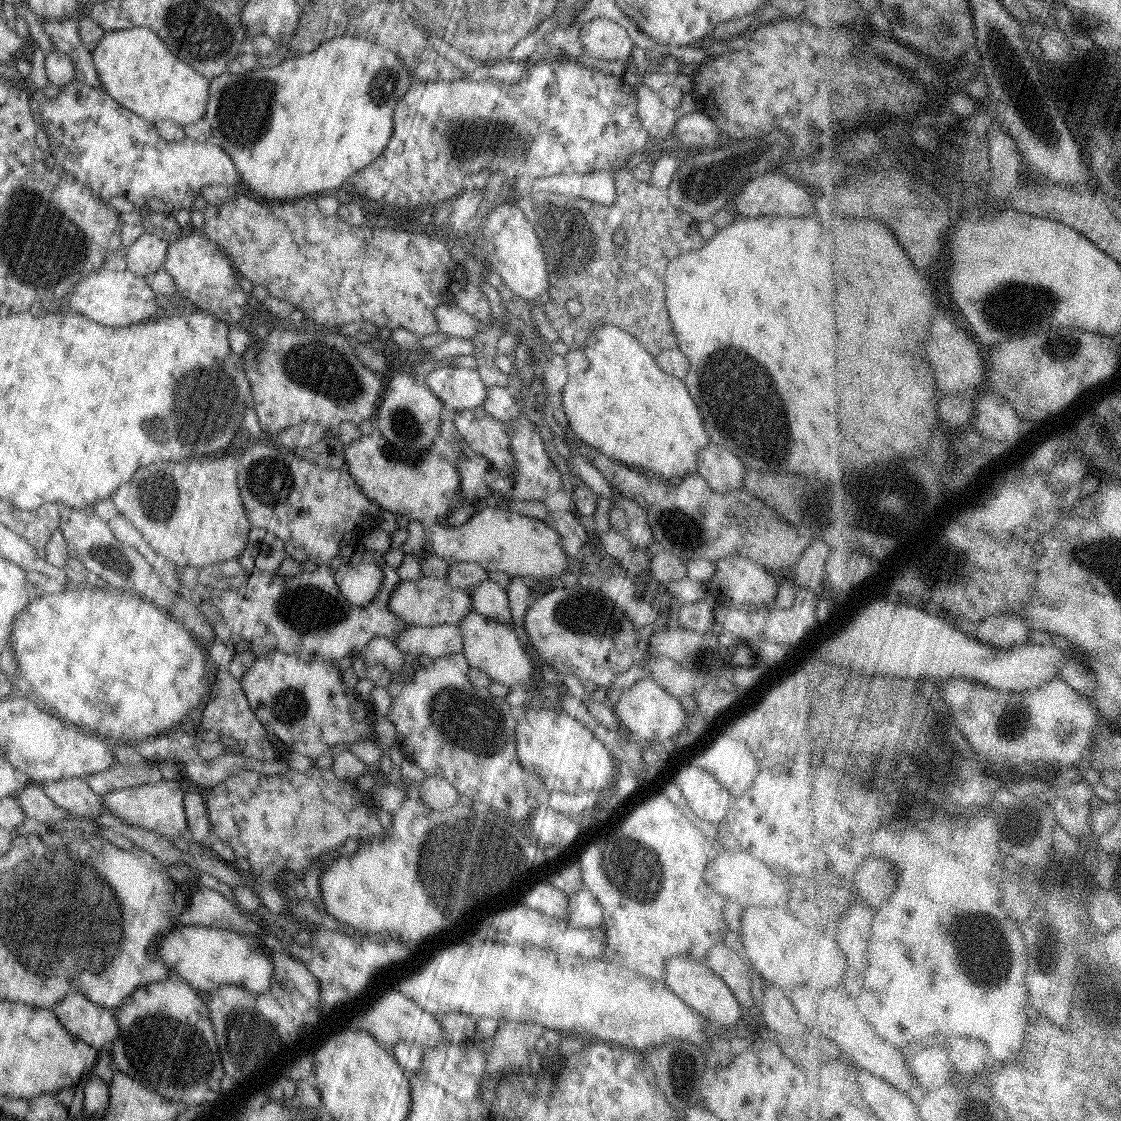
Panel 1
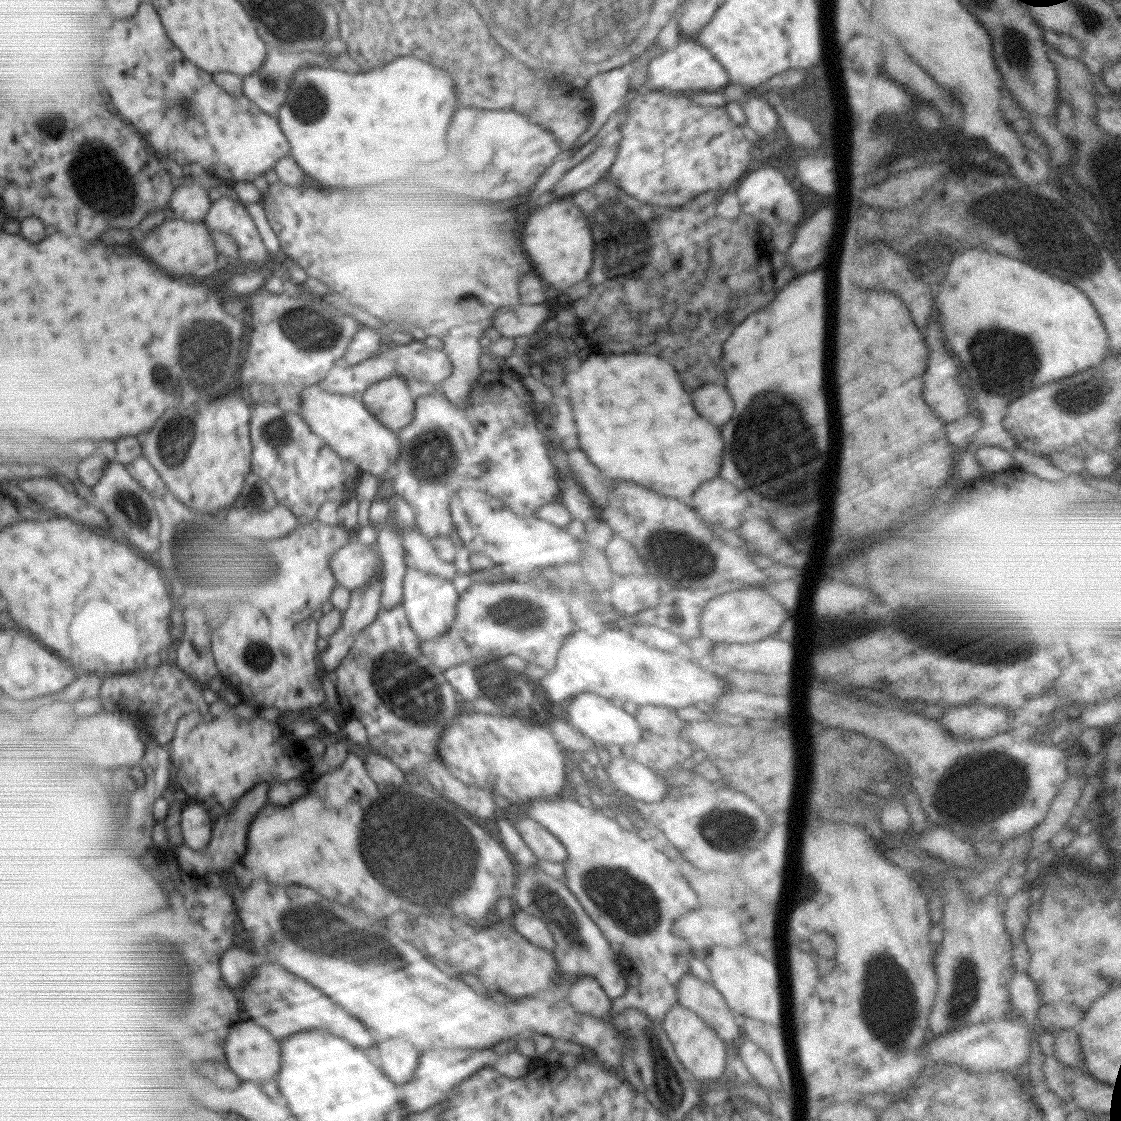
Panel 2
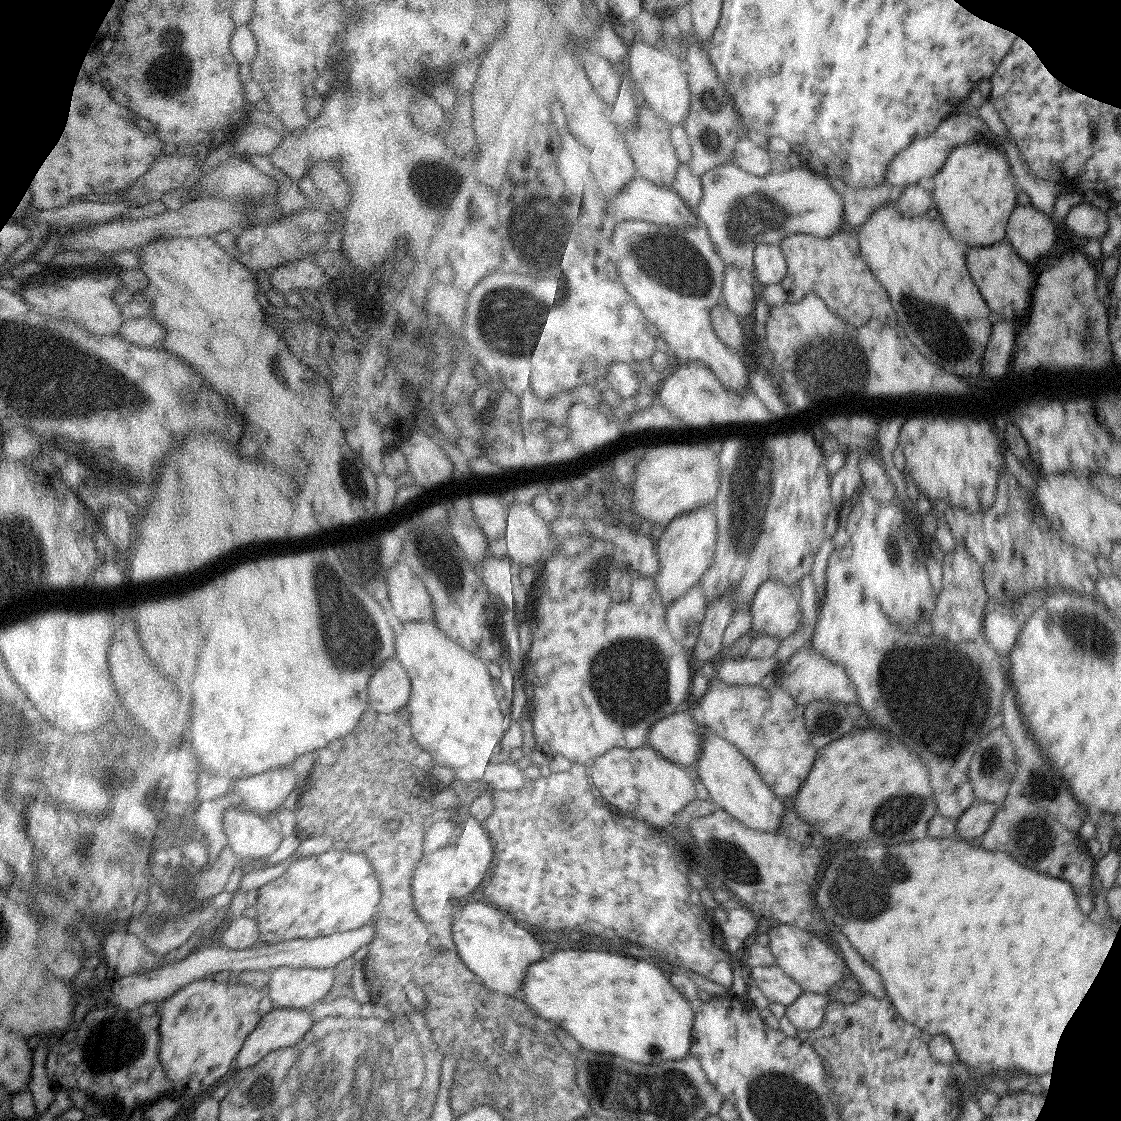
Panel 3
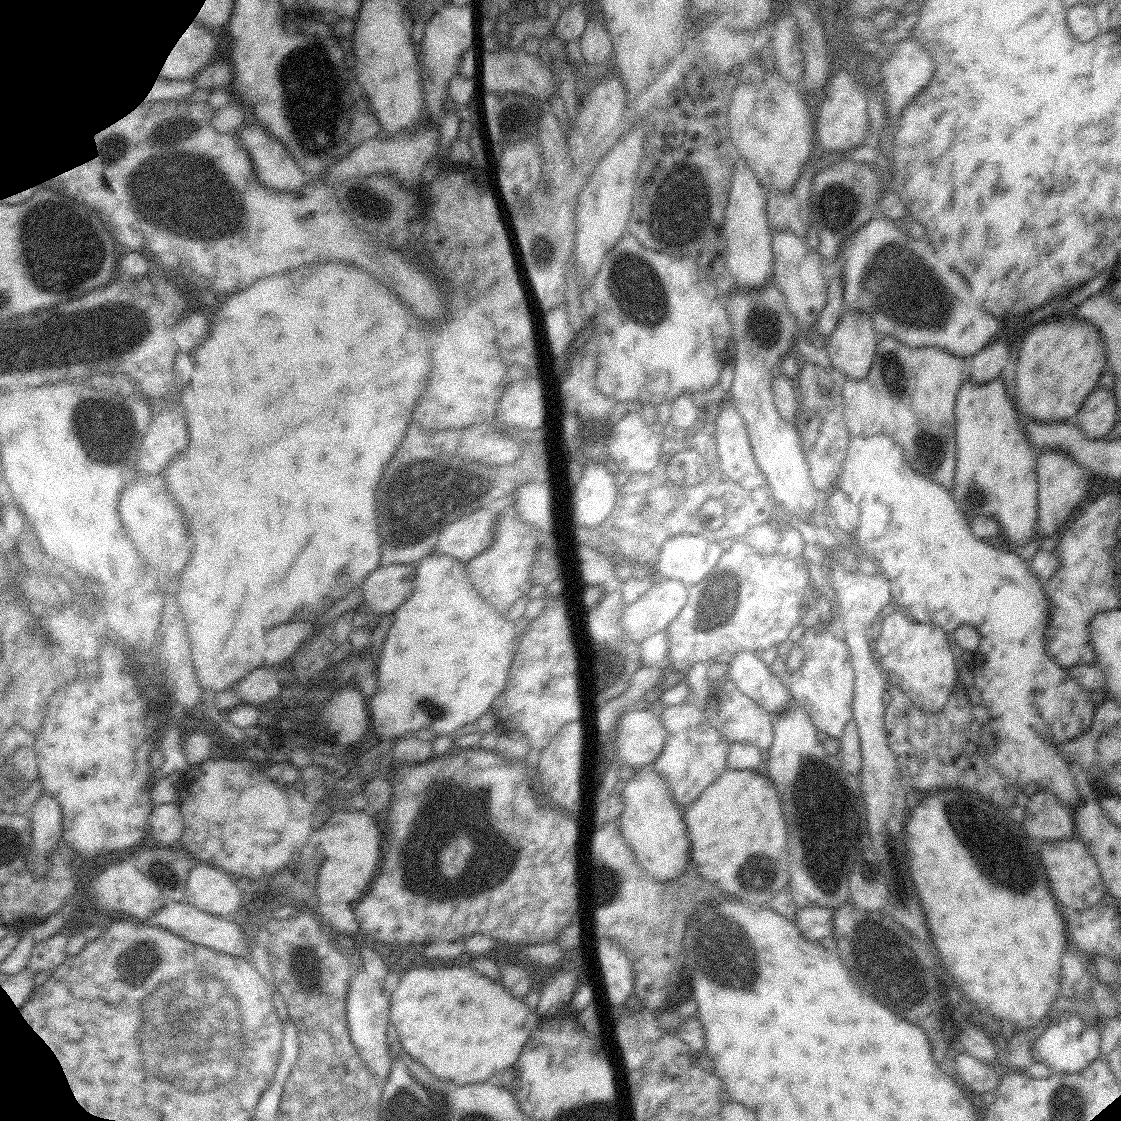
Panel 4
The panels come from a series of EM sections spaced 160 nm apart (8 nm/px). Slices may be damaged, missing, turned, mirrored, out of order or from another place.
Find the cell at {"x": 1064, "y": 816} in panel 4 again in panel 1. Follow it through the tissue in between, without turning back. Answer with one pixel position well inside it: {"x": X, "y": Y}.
{"x": 74, "y": 796}

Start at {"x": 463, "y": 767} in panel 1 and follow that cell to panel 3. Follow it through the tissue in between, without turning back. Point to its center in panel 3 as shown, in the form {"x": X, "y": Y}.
{"x": 773, "y": 496}

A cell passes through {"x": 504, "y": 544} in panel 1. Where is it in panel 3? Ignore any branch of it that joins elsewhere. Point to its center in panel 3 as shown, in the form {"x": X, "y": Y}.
{"x": 519, "y": 532}

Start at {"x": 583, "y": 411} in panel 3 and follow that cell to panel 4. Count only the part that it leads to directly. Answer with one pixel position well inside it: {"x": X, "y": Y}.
{"x": 632, "y": 444}

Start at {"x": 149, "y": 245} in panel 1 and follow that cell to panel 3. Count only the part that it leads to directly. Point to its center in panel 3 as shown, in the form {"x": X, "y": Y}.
{"x": 807, "y": 1011}

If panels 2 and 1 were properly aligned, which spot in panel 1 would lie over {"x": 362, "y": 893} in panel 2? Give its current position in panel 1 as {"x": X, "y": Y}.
{"x": 410, "y": 930}

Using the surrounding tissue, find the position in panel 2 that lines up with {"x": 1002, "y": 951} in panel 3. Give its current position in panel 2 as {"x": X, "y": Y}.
{"x": 12, "y": 354}

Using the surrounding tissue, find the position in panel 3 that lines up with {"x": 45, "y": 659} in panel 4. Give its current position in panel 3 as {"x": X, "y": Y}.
{"x": 101, "y": 837}

